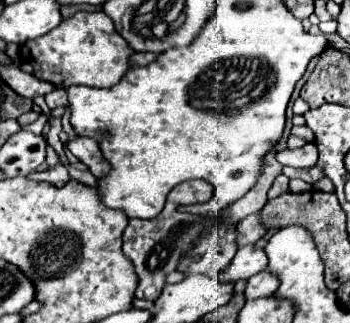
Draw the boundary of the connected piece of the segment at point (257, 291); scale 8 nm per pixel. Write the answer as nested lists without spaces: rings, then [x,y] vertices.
[[[263,269],[257,275],[253,275],[247,281],[247,289],[245,289],[245,297],[247,299],[259,299],[259,297],[269,297],[275,293],[275,289],[279,287],[279,279],[269,271]]]

